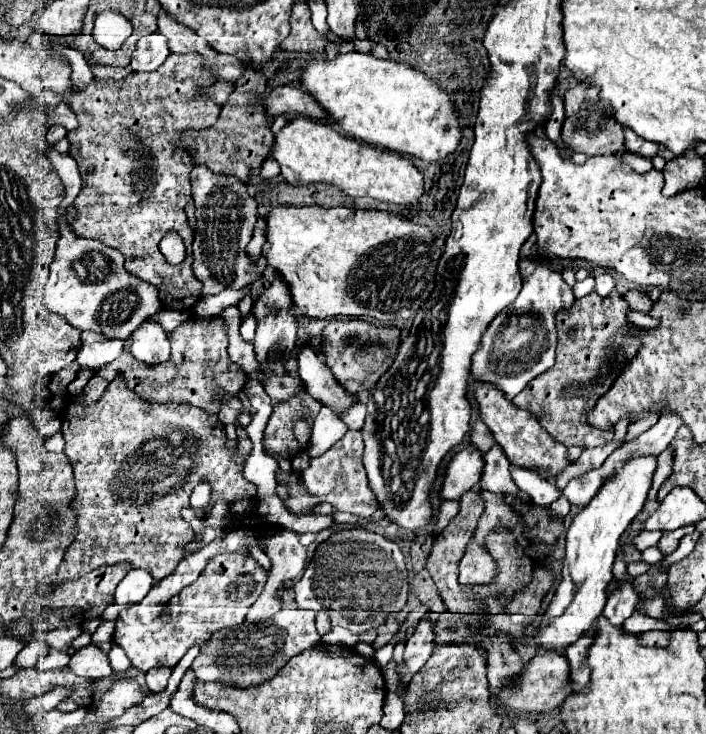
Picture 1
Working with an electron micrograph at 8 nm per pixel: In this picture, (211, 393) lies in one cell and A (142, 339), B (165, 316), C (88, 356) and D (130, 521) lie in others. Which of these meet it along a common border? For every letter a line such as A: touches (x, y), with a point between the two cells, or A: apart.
A: touches (153, 364)
B: touches (179, 325)
C: touches (111, 361)
D: touches (143, 398)

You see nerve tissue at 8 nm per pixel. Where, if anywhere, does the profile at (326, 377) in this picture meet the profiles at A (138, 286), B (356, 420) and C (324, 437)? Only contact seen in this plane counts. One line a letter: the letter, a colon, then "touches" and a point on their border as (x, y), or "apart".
A: apart
B: touches (348, 407)
C: touches (331, 410)

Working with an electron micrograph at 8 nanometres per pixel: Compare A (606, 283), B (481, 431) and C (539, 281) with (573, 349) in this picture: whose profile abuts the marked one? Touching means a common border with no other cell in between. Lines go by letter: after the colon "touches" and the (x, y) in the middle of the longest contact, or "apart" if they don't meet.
A: touches (604, 296)
B: apart
C: touches (554, 352)

